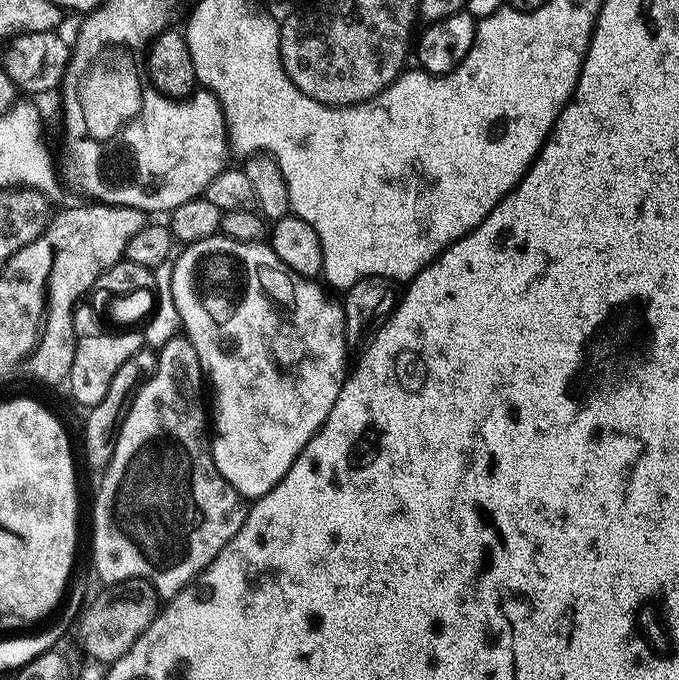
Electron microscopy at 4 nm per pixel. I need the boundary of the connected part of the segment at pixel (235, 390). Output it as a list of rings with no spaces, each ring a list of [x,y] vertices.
[[[215,234],[192,243],[185,243],[180,249],[171,265],[173,268],[170,299],[178,310],[183,335],[188,337],[194,350],[198,350],[200,365],[204,367],[211,395],[212,392],[216,395],[214,431],[210,436],[212,457],[222,478],[226,478],[226,482],[234,486],[234,490],[241,498],[265,496],[274,486],[278,486],[278,482],[288,473],[290,466],[294,466],[298,454],[302,454],[306,442],[310,442],[310,438],[314,438],[316,431],[324,425],[330,410],[334,410],[334,402],[338,402],[338,394],[344,389],[346,369],[349,367],[348,347],[350,344],[344,330],[343,303],[337,297],[335,300],[334,297],[327,296],[332,294],[326,291],[323,283],[306,276],[299,276],[297,272],[287,268],[278,258],[278,254],[274,254],[271,246],[260,240],[238,241],[223,234]]]

